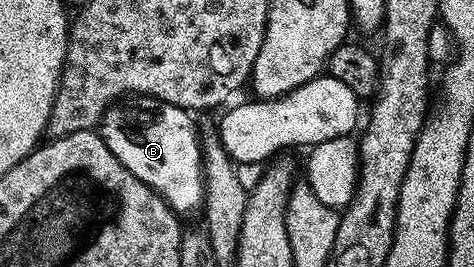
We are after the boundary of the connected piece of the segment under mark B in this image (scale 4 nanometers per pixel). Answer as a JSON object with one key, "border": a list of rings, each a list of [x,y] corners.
{"border":[[[138,97],[109,107],[100,124],[104,145],[112,149],[116,161],[144,185],[148,185],[179,216],[203,206],[206,177],[202,170],[202,140],[194,128],[195,116],[185,107],[162,103],[158,99]]]}

